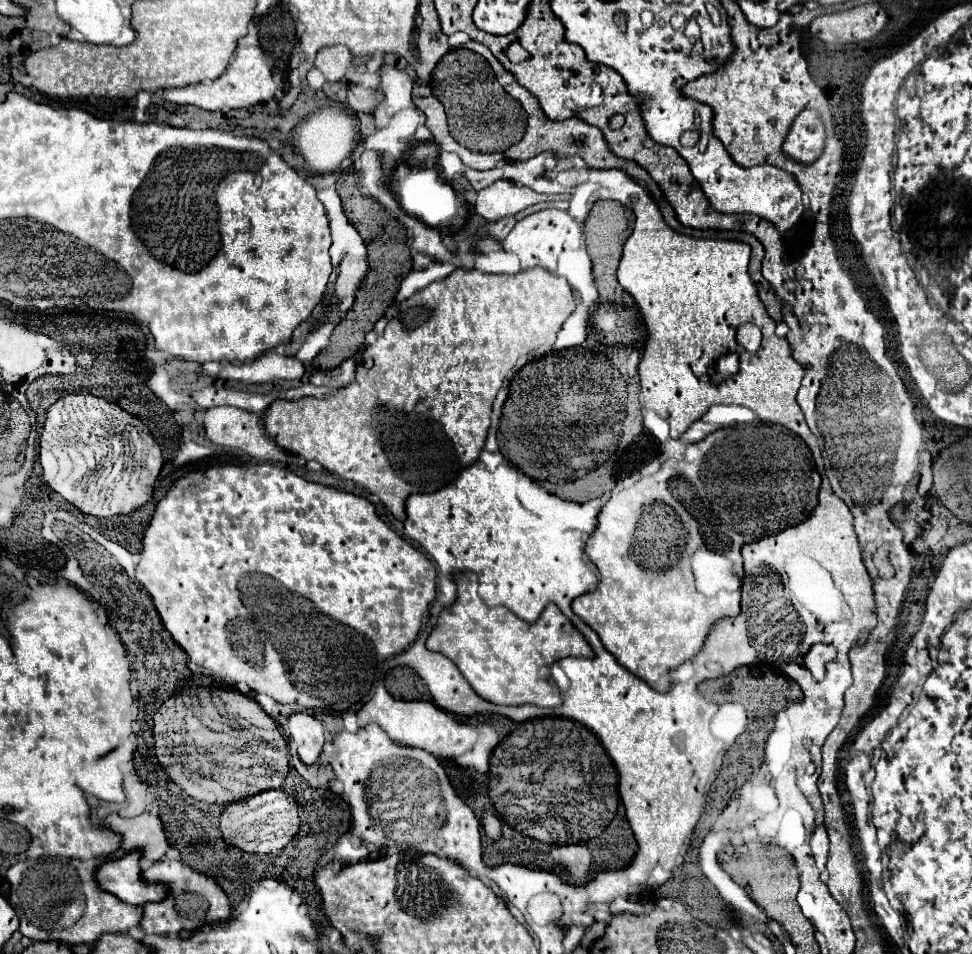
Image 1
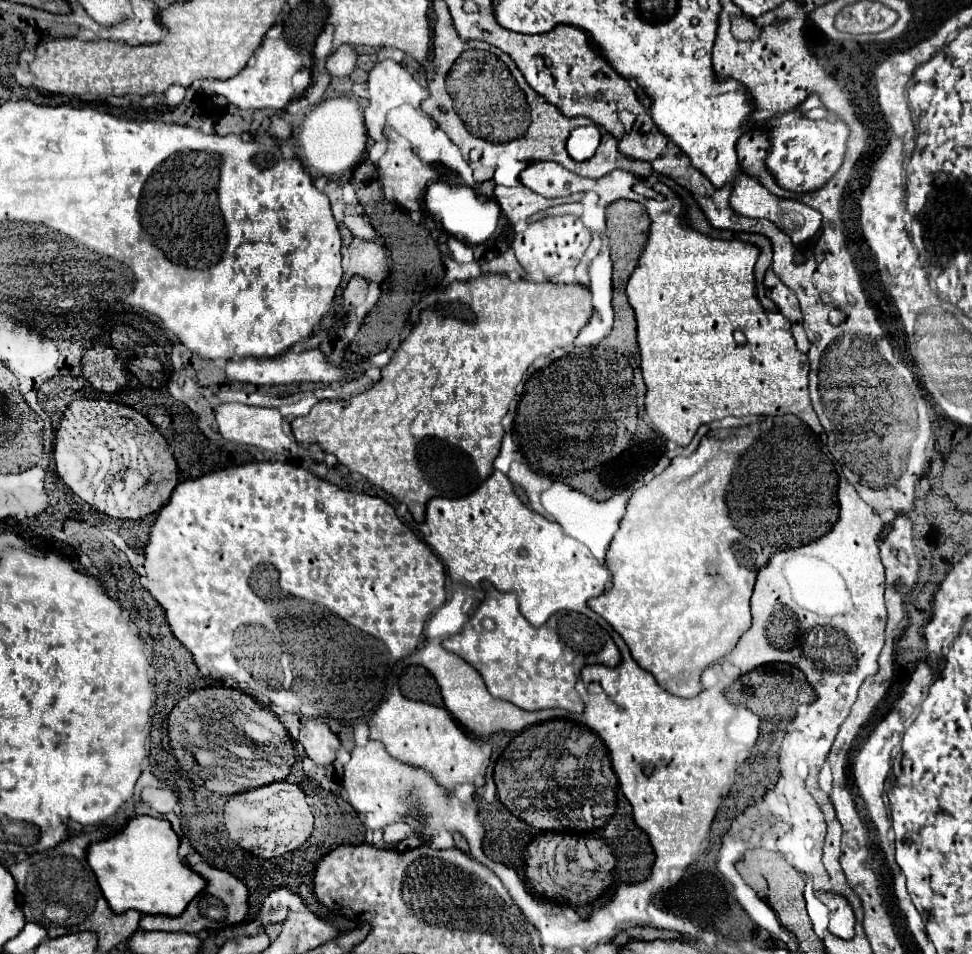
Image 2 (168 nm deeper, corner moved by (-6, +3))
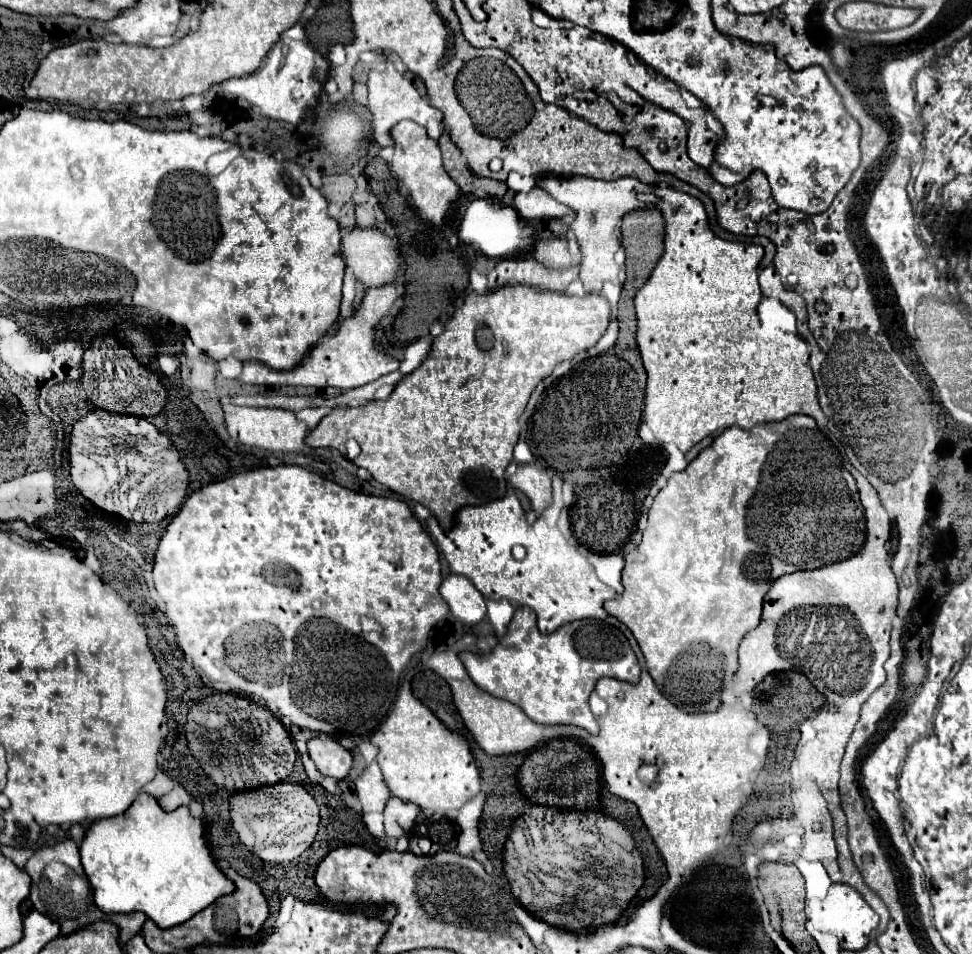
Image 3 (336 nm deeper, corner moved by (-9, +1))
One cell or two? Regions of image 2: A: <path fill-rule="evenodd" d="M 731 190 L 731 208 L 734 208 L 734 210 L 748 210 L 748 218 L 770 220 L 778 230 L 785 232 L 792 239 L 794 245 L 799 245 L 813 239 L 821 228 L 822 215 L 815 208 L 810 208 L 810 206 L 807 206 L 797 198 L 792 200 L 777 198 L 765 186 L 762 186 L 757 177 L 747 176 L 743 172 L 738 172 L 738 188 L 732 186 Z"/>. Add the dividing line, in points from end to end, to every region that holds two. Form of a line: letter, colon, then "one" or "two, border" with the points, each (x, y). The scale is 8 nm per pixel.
A: one

